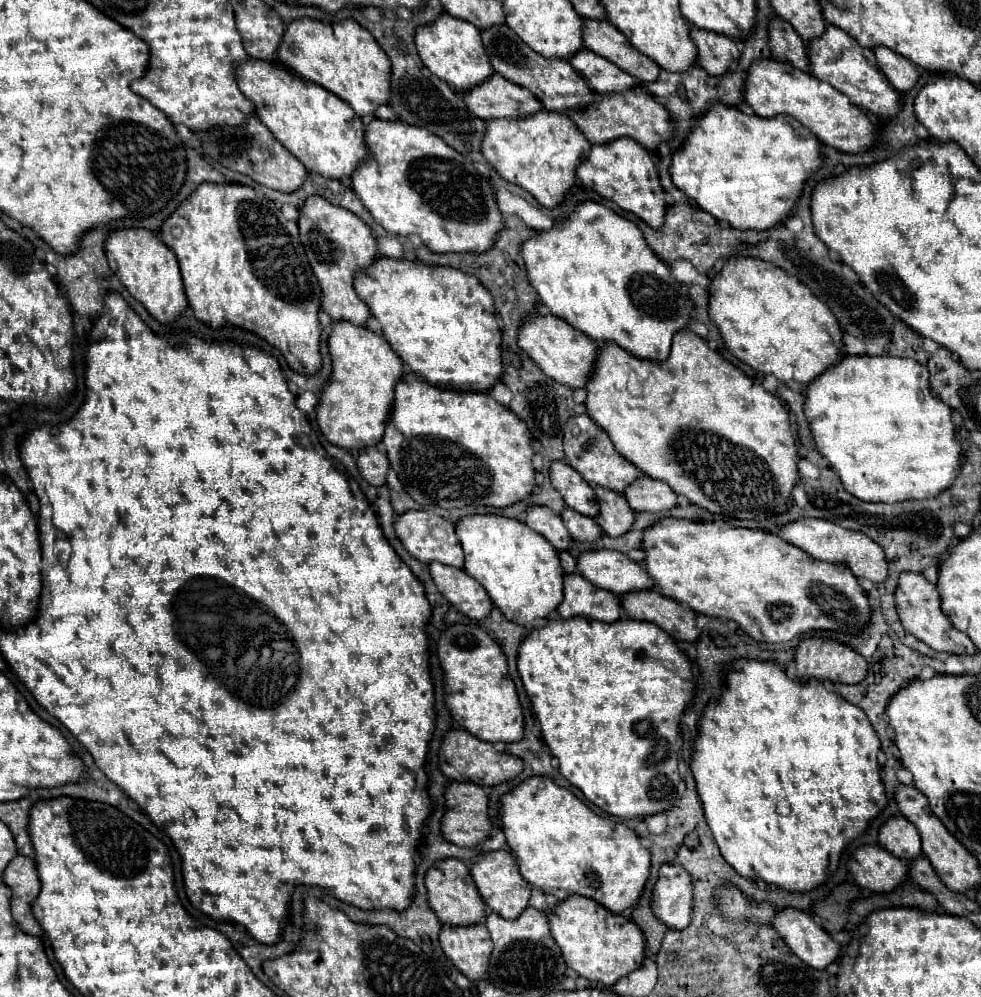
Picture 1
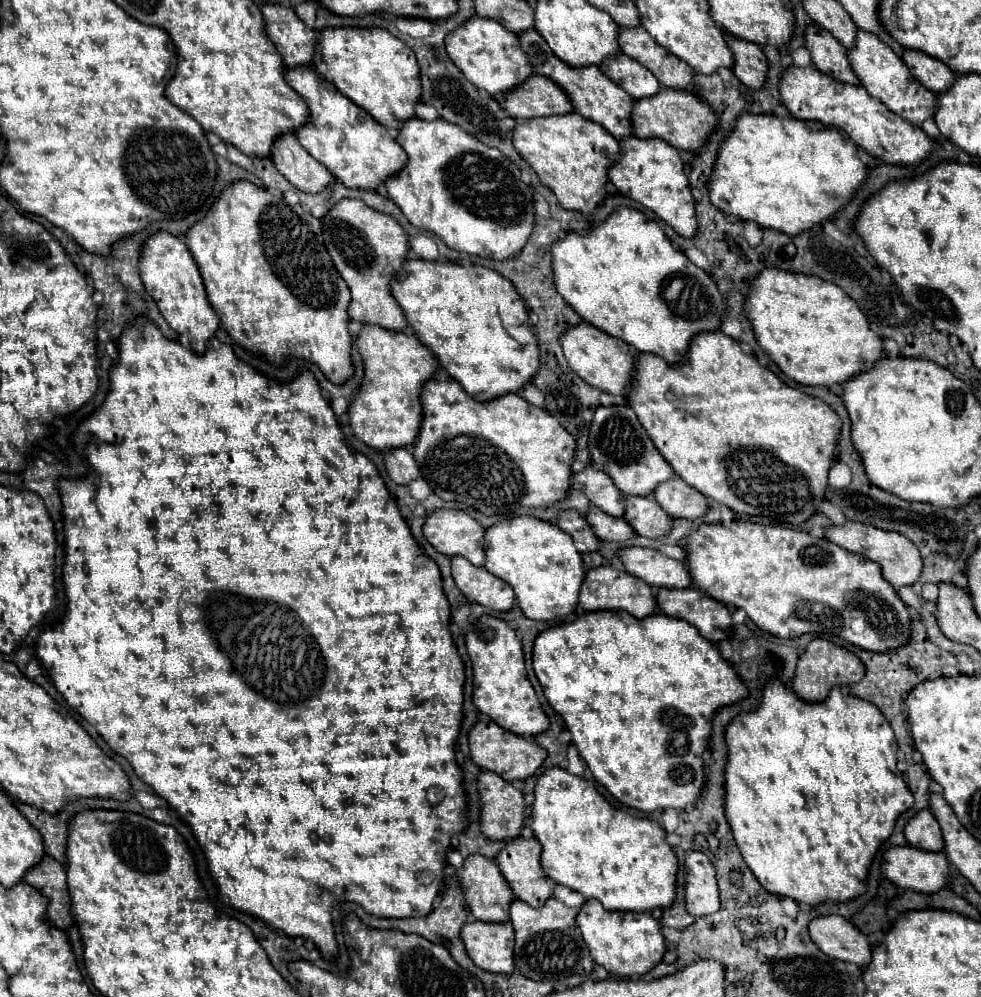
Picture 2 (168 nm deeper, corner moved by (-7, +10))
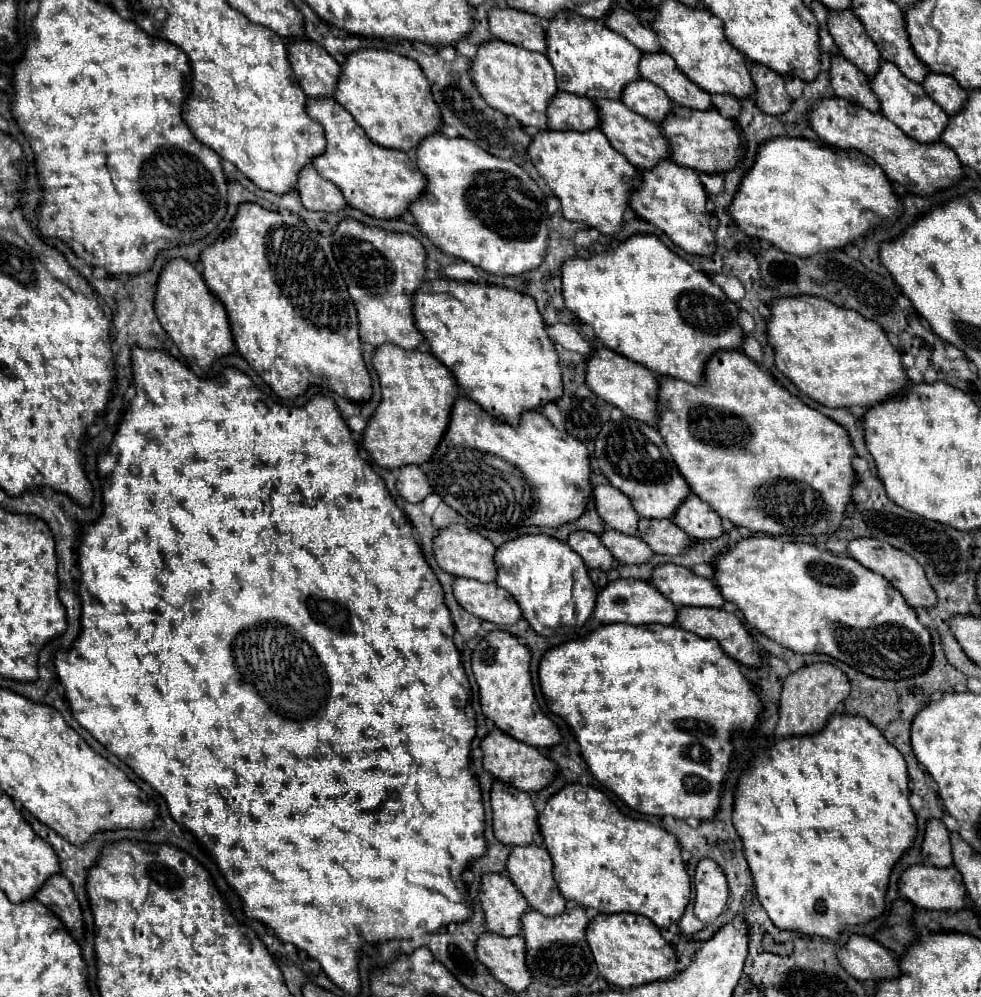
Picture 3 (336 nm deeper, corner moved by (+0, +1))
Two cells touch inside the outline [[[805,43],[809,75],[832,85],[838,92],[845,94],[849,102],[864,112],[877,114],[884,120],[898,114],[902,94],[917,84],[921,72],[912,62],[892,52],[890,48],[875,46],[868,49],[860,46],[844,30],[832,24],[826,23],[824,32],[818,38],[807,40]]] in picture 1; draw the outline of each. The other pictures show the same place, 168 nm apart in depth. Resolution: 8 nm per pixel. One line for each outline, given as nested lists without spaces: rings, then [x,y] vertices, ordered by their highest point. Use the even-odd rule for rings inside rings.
[[[827,23],[824,32],[818,38],[807,40],[805,43],[807,44],[809,75],[832,85],[838,92],[845,94],[849,102],[866,113],[877,114],[884,120],[898,114],[902,94],[889,84],[879,70],[871,49],[860,46],[844,30]]]
[[[875,46],[871,50],[874,53],[875,64],[898,93],[910,91],[917,84],[921,71],[908,59],[892,52],[886,46]]]

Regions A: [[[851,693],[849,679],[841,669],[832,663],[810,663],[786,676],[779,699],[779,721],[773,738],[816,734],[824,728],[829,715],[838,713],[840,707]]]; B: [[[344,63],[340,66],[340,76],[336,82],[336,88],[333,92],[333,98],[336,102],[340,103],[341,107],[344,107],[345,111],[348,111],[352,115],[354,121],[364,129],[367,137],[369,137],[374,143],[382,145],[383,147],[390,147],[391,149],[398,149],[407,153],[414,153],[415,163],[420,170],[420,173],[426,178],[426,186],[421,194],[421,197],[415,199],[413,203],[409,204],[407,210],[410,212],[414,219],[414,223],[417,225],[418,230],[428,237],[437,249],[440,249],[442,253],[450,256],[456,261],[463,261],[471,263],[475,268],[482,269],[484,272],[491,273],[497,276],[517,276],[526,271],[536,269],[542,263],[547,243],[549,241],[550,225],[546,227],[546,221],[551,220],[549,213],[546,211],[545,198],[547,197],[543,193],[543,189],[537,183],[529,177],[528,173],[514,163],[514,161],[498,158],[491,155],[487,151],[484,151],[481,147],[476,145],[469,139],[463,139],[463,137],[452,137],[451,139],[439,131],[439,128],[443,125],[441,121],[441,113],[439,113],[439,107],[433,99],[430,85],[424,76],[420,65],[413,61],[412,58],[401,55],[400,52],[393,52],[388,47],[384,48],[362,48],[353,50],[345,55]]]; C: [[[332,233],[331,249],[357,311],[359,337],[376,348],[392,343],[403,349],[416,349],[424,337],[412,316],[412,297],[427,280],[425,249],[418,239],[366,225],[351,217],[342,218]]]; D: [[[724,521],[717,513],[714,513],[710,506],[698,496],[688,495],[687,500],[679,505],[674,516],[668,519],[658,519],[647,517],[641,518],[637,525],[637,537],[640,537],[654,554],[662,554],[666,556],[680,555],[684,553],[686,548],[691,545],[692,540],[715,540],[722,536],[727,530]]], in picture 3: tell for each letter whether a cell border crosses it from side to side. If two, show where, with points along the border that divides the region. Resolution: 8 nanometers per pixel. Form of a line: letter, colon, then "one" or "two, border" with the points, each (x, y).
A: one
B: two, border (438, 131), (427, 134), (414, 147), (413, 152)
C: one
D: two, border (671, 518), (677, 526), (693, 539)

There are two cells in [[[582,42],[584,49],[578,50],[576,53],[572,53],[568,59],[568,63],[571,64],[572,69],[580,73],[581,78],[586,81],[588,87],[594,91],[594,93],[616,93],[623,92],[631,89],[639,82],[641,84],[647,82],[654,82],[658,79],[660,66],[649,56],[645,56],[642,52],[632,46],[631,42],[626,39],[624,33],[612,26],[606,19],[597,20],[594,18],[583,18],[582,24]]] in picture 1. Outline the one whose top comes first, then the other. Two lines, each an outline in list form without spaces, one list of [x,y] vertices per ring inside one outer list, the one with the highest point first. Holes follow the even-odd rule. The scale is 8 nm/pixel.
[[[583,18],[582,42],[586,49],[610,60],[641,84],[658,79],[660,66],[632,46],[624,33],[606,19]]]
[[[586,49],[572,53],[568,59],[572,69],[580,73],[594,93],[616,93],[631,89],[639,82],[603,56]]]

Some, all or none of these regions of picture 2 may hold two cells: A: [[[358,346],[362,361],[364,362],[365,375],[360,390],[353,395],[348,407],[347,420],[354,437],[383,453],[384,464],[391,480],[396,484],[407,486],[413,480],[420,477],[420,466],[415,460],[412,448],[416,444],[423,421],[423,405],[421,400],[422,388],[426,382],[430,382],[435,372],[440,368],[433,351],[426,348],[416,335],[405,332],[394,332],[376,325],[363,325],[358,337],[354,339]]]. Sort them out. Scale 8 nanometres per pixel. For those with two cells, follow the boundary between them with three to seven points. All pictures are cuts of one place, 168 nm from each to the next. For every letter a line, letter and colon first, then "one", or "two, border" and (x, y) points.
A: two, border (411, 448), (407, 446), (395, 447), (387, 449), (383, 453)

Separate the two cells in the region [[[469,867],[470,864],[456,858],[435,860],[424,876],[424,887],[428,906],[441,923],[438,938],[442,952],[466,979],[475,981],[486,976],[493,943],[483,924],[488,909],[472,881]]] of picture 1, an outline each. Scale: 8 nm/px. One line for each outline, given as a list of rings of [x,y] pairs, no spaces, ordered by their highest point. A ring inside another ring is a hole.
[[[456,858],[440,859],[432,862],[432,867],[428,868],[424,876],[428,906],[432,913],[439,918],[441,925],[468,926],[477,924],[484,921],[485,914],[488,913],[482,897],[478,894],[476,885],[472,881],[469,867],[470,864]]]
[[[483,921],[468,926],[443,924],[438,938],[446,958],[466,979],[475,981],[486,976],[493,943]]]

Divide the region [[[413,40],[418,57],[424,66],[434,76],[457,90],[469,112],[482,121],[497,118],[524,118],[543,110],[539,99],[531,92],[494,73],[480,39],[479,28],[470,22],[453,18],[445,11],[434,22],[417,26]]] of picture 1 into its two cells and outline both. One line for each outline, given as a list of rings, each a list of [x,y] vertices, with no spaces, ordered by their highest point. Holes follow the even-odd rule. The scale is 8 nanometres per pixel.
[[[446,11],[434,22],[417,26],[413,40],[424,66],[459,94],[487,80],[494,73],[480,39],[479,28],[460,18],[453,18]]]
[[[495,73],[460,95],[469,112],[482,121],[524,118],[543,110],[531,92]]]

